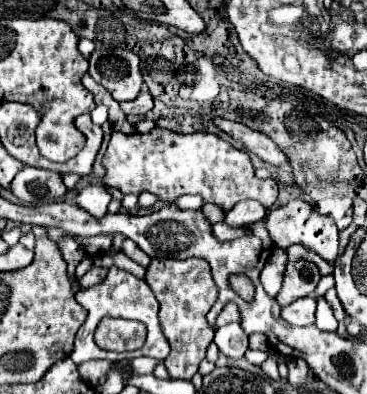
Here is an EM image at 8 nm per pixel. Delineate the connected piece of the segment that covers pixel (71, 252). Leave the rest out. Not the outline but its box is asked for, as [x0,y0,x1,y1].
[57,237,83,276]

